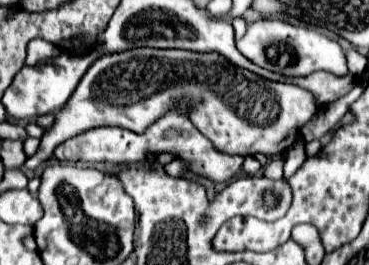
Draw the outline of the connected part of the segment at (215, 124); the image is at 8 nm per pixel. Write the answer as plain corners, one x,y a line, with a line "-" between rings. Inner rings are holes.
141,47
141,49
123,51
123,53
103,55
87,69
77,89
69,97
67,105
55,113
53,125
45,129
37,153
25,161
25,167
33,171
35,167
39,167
41,163
53,157
53,151
59,143
83,133
85,129
109,125
109,127
123,127
135,133
143,133
151,123
155,123
165,113
167,107
173,105
175,97
181,97
181,95
189,95
195,99
197,105
189,113
193,125
215,145
215,149
223,153
281,155
287,147
291,147
299,139
299,129
307,121
311,121
311,117
317,113
317,103
309,91
297,85
275,83
267,79
263,85
263,79
259,75
231,65
227,59
223,59
217,53
193,53
193,51
181,51
181,49

